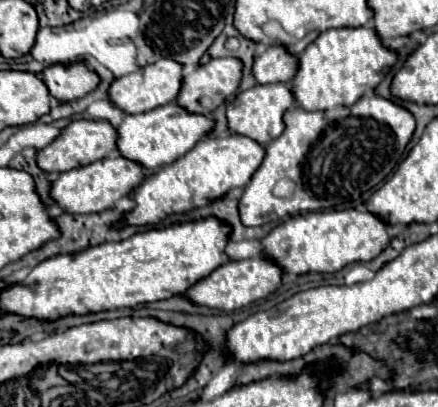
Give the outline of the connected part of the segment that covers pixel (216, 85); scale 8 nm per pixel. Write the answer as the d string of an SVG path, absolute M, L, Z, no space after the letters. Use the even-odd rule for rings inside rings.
M217 58L195 70L187 70L177 104L189 112L211 114L237 92L241 78L243 66L239 58Z

